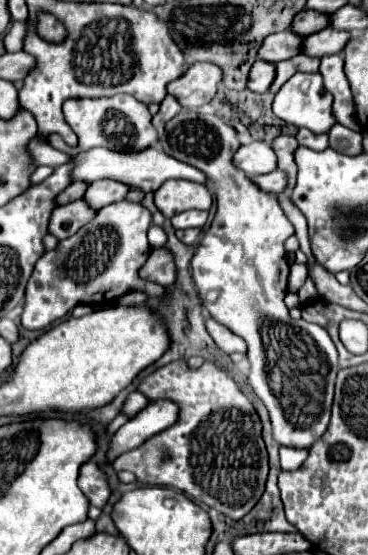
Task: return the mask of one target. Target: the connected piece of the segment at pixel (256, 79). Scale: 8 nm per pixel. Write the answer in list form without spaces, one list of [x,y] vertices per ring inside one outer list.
[[[256,60],[248,74],[248,90],[250,92],[266,92],[270,88],[270,80],[274,80],[274,64],[266,64],[262,60]]]

